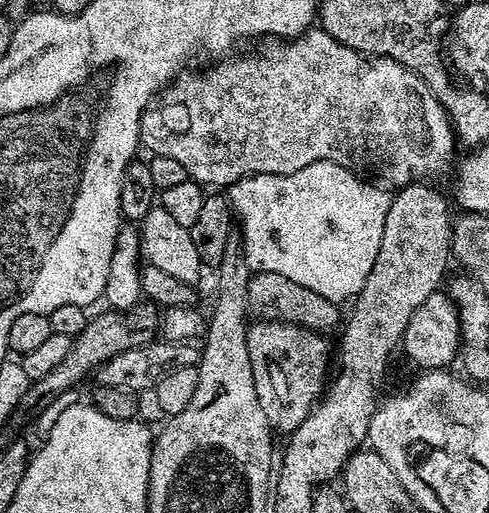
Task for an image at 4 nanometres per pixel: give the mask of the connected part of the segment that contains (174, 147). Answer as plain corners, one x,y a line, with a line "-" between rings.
309,28
297,38
287,40
268,40
263,43
264,54
244,54
241,58
228,56
223,60
211,63
209,70
201,74
181,73
172,79
158,97
140,115
140,146
149,150
152,156
170,156
170,160
178,160
182,168
186,168
189,179
200,183
205,188
227,188
243,178
251,178
253,174
289,174
298,172
315,162
333,162
345,166
353,172
369,170
389,182
392,188
411,186
421,180
436,180
439,174
448,170
452,162
452,149
458,146
458,139
452,128
452,121
444,111
444,106
430,92
430,88
414,71
398,64
392,58
377,58
359,54
354,48
334,40
323,28

